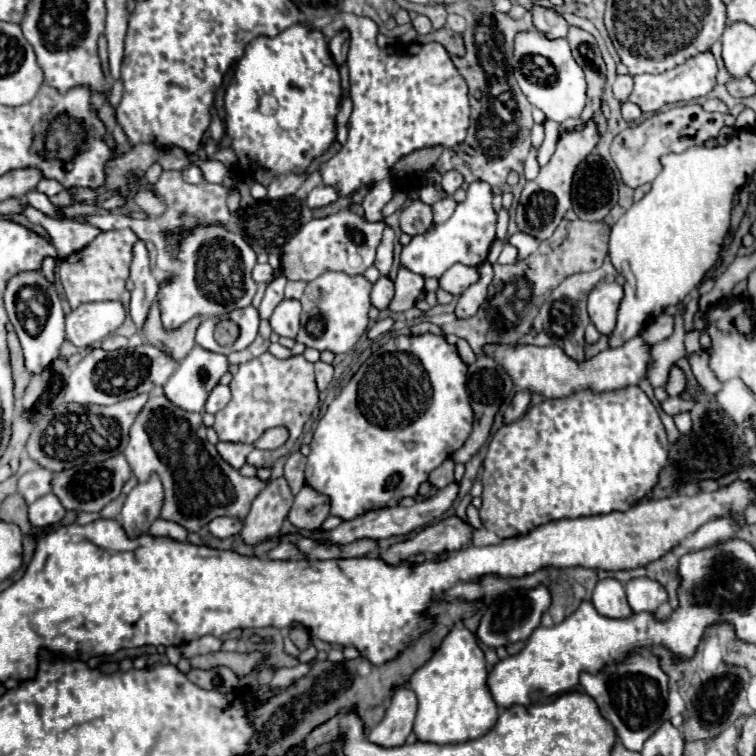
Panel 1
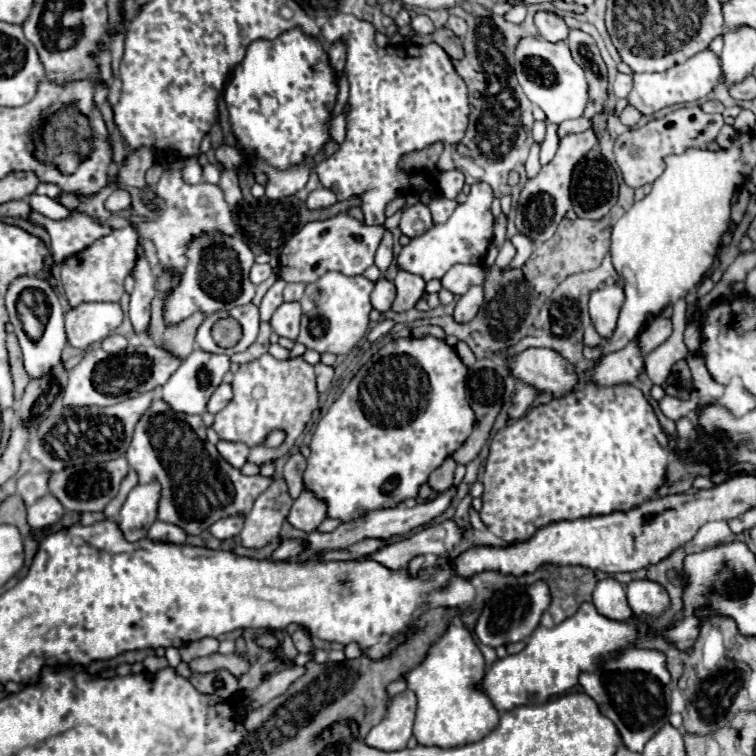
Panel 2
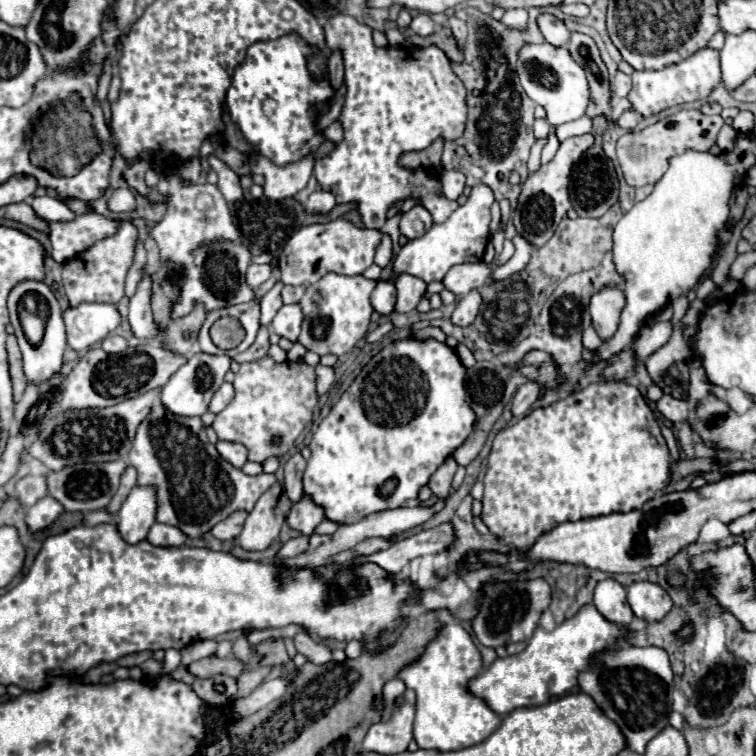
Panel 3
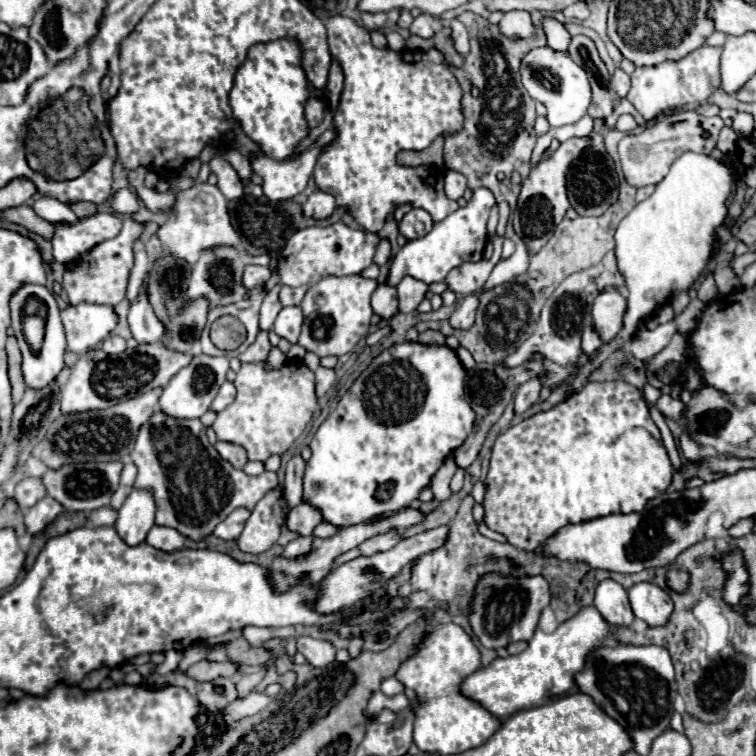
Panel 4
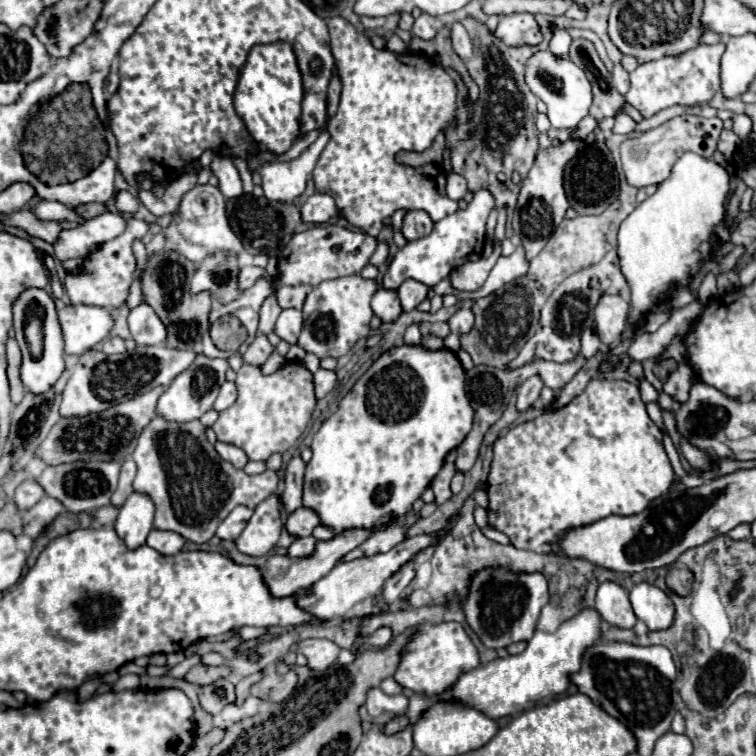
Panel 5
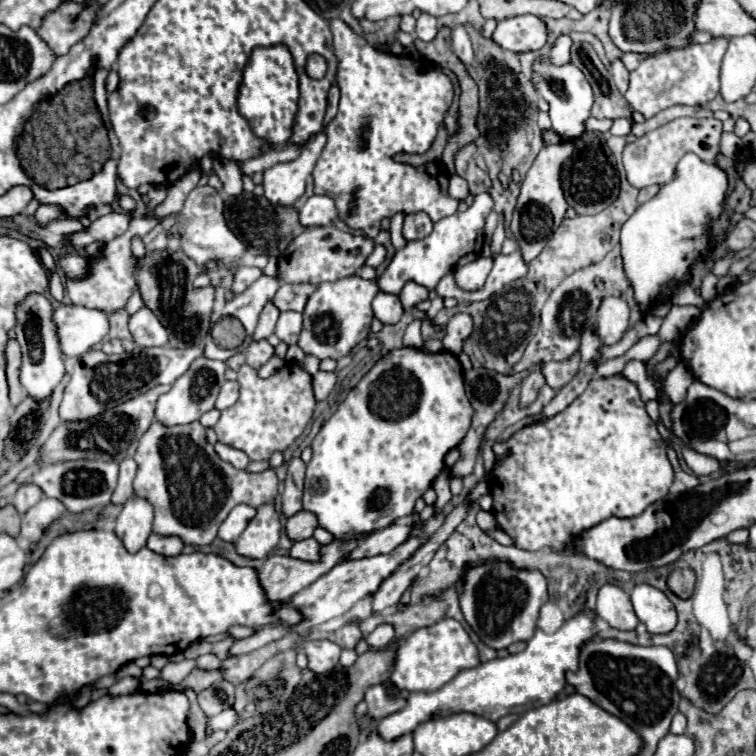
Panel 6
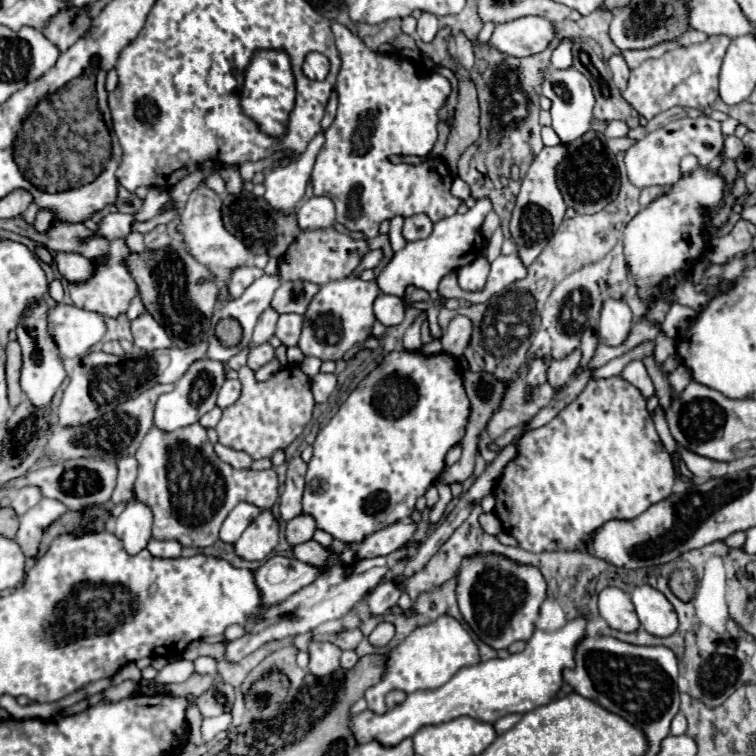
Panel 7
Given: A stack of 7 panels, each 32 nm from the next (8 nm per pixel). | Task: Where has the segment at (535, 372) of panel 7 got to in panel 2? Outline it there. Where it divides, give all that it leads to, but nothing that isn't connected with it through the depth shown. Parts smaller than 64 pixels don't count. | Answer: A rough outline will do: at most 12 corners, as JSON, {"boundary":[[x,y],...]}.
{"boundary":[[520,384],[508,412],[514,420],[530,410],[536,394],[534,386]]}

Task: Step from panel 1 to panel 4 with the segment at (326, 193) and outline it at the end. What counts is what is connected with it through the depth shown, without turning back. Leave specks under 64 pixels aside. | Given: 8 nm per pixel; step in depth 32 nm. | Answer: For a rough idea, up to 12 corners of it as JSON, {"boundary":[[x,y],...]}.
{"boundary":[[316,190],[302,206],[306,218],[326,220],[334,214],[332,194]]}

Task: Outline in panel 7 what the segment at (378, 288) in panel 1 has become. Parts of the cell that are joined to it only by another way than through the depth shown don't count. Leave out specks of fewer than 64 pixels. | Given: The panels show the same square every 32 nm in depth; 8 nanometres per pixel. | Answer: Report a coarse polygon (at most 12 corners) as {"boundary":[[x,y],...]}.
{"boundary":[[380,294],[374,302],[376,320],[398,326],[404,320],[402,298]]}

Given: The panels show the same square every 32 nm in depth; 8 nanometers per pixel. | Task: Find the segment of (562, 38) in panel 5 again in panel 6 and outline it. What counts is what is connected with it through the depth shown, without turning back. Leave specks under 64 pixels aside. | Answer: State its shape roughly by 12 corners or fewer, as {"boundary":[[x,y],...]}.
{"boundary":[[560,36],[552,48],[556,66],[570,64],[570,36]]}

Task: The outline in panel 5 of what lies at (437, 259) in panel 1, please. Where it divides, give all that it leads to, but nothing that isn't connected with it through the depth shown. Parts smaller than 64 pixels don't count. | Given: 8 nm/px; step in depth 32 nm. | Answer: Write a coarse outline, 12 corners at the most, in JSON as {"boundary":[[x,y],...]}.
{"boundary":[[488,190],[396,252],[382,288],[434,288],[482,254]]}

